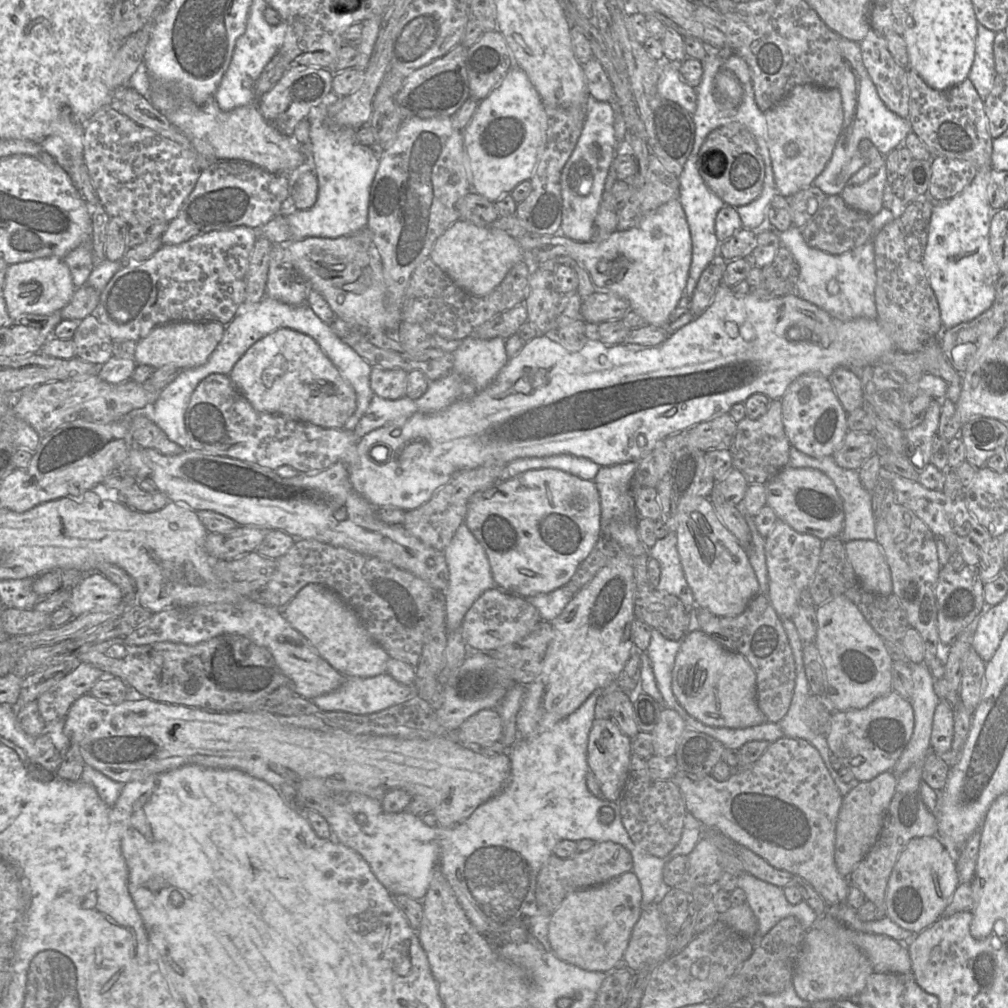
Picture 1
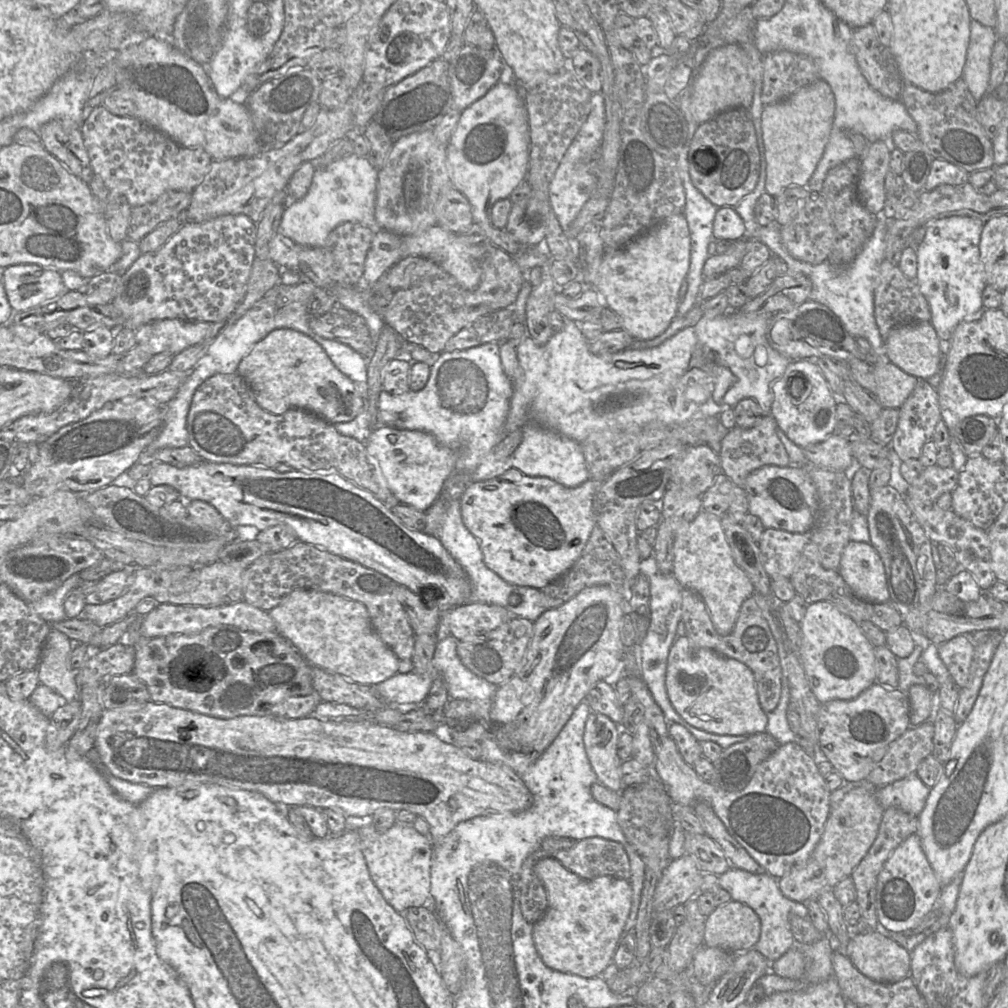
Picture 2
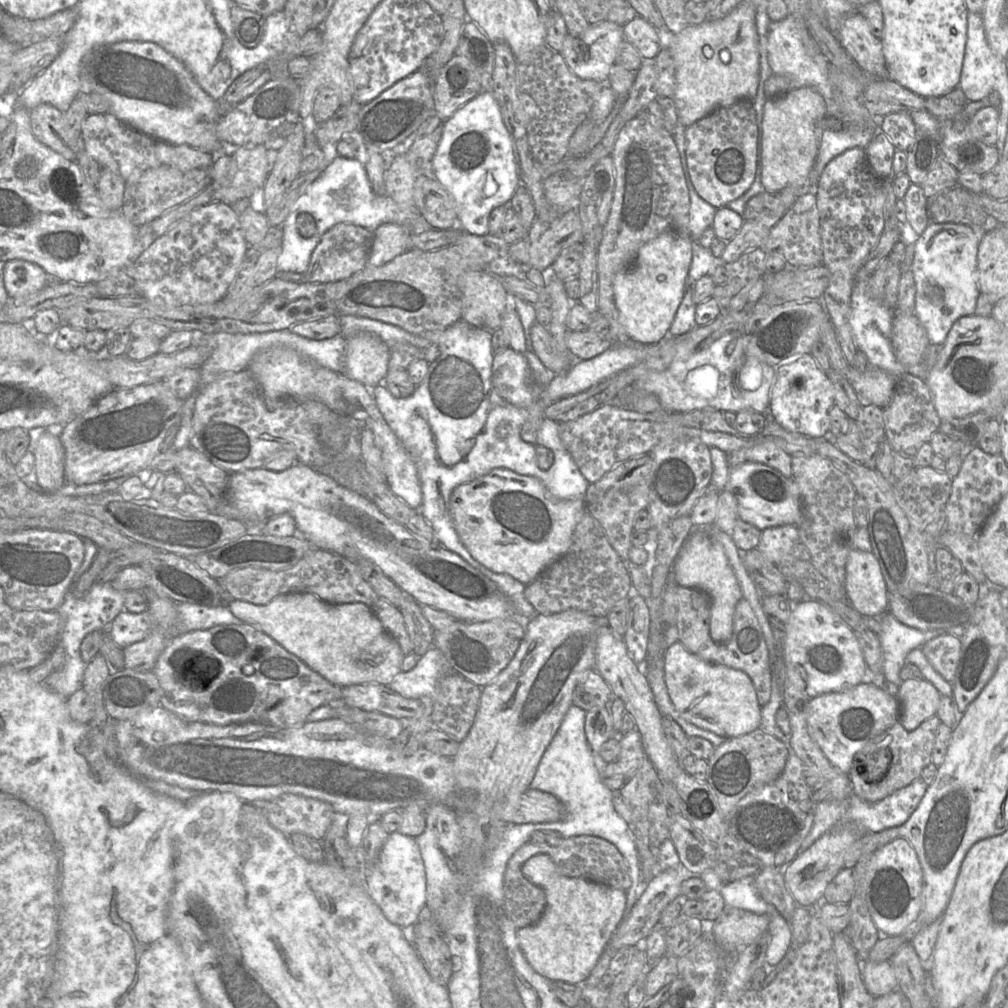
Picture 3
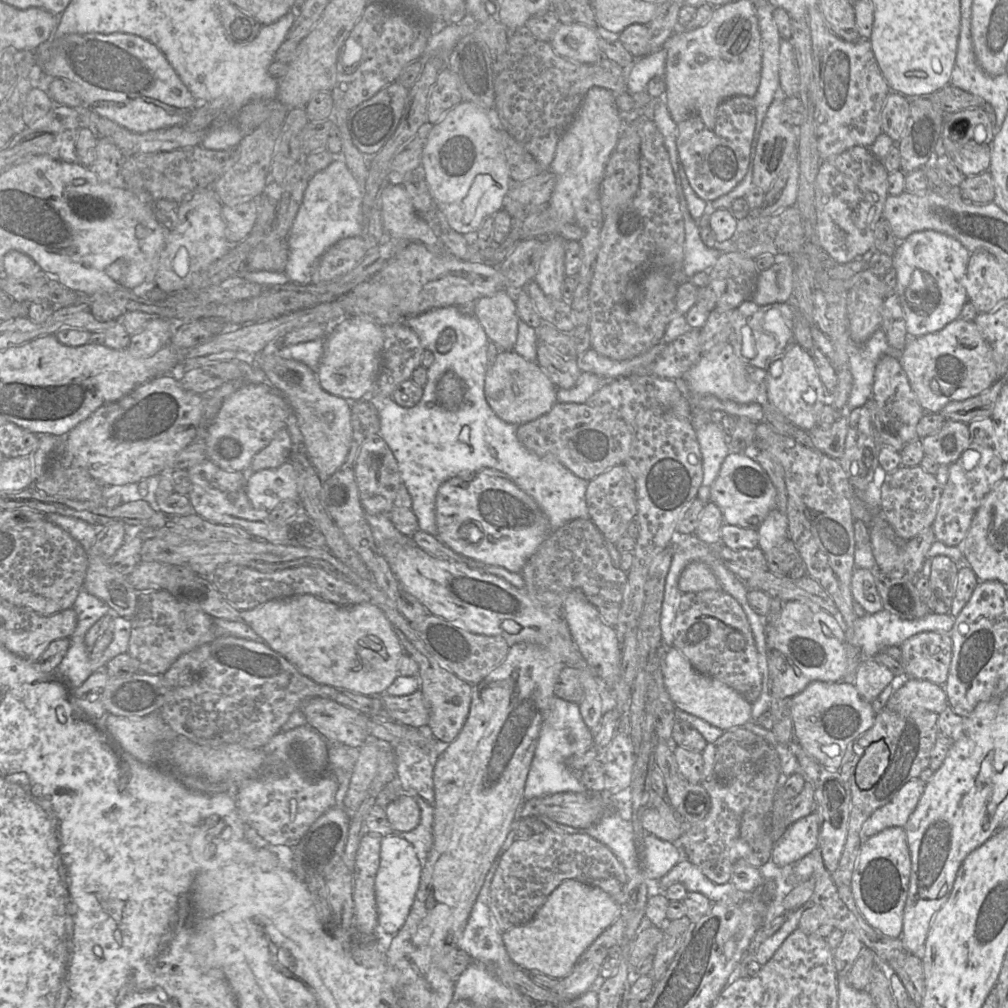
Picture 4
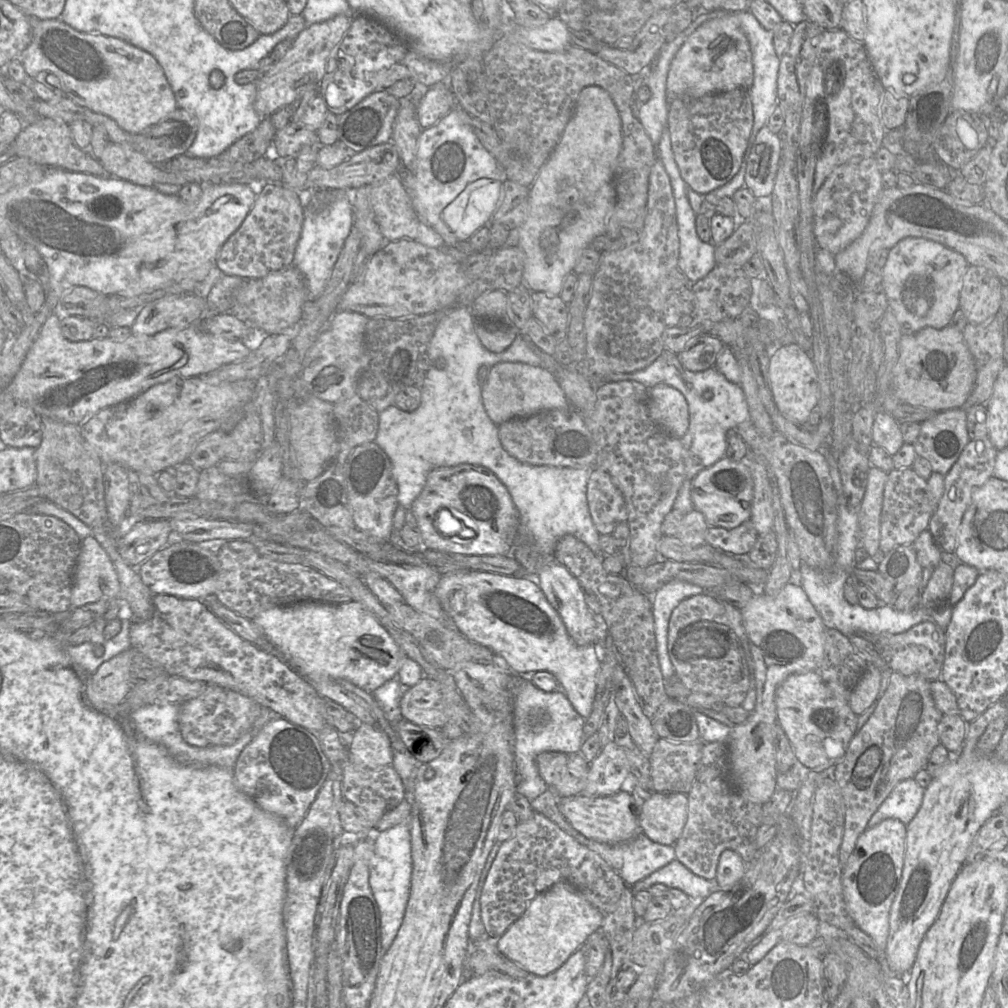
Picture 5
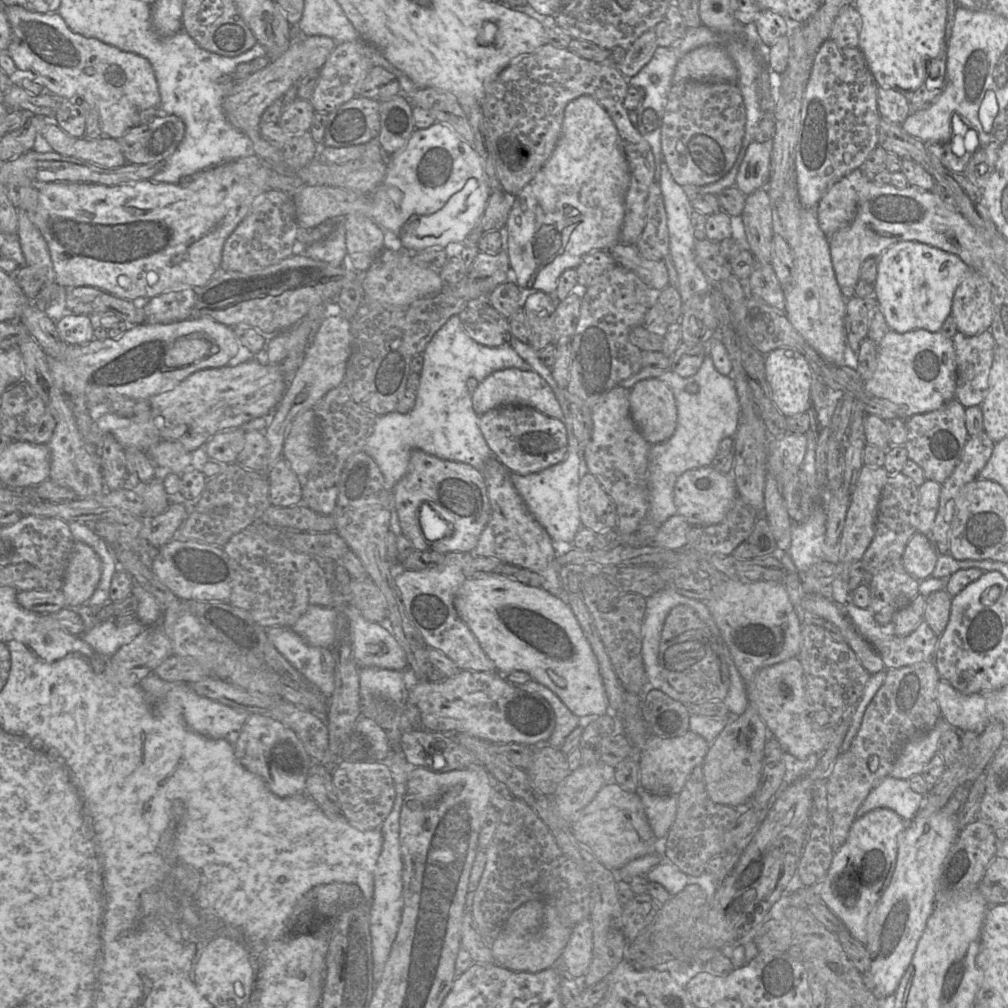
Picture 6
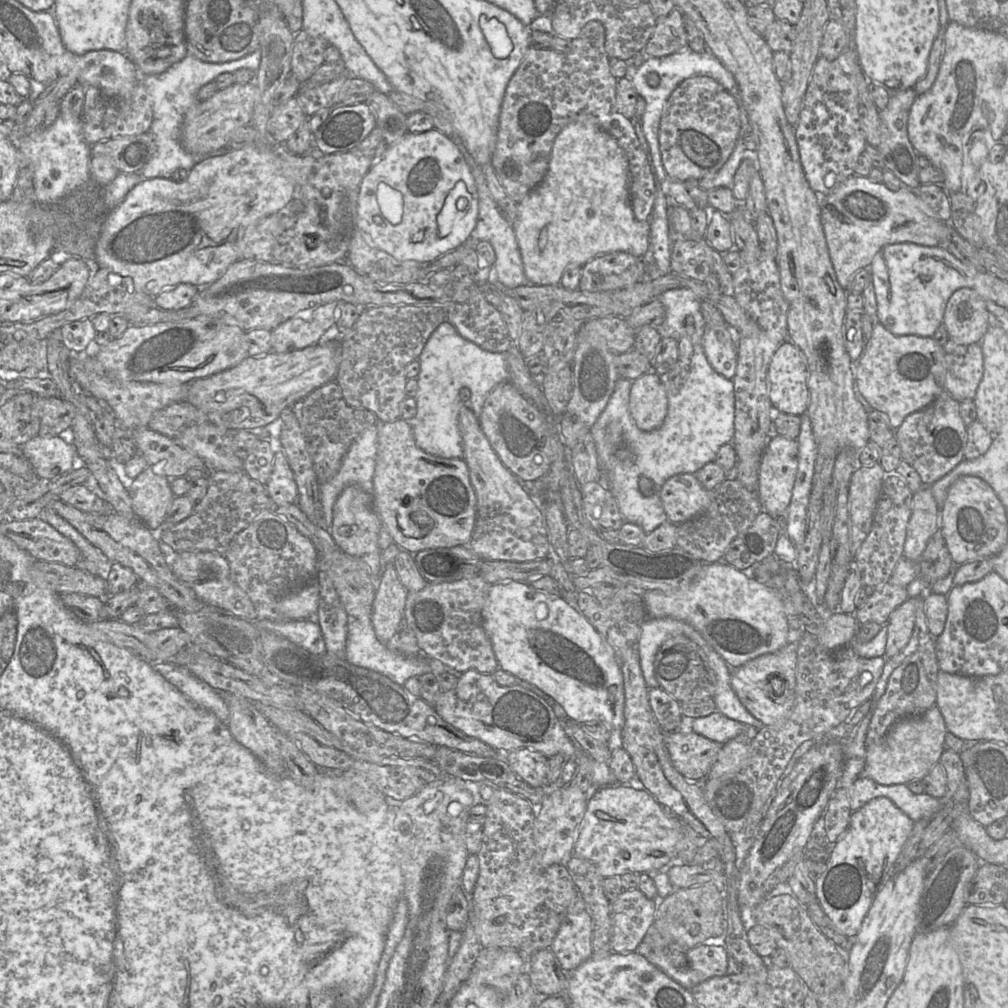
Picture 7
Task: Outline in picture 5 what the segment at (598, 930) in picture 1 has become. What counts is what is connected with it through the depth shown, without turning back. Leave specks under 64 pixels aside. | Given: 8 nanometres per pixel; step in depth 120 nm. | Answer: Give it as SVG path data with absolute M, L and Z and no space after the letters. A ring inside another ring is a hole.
M567 881L539 893L525 912L497 940L501 954L530 974L546 976L560 968L587 938L601 930L604 914Z

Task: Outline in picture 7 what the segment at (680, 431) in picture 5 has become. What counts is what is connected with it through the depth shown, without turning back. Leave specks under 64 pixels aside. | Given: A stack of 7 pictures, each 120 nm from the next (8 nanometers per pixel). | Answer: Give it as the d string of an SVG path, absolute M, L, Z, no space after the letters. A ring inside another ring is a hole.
M649 371L631 381L629 412L642 431L659 428L667 414L668 397L660 377Z

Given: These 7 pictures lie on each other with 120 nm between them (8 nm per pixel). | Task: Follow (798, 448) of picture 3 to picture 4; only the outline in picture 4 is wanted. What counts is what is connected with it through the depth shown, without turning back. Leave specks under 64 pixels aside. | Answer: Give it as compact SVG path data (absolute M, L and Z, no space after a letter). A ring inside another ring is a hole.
M630 375L608 380L587 403L557 402L548 413L518 425L516 430L518 440L526 449L540 457L554 456L572 473L586 481L619 464L624 464L634 479L637 508L634 519L638 522L639 534L631 551L633 562L627 571L627 588L620 602L618 621L613 627L621 646L627 633L638 626L650 566L655 557L669 545L679 519L690 502L697 497L702 484L702 455L694 429L709 421L721 424L724 415L721 411L693 408L691 421L677 416L672 408L681 397L682 394L673 380L651 375Z

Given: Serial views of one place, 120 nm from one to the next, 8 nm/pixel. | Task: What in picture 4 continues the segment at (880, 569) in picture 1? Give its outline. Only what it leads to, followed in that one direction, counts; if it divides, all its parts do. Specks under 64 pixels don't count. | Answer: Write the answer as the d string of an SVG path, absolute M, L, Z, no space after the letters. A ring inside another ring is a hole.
M856 568L851 579L853 600L858 602L863 609L874 614L884 609L881 596L877 590L874 574L869 569Z

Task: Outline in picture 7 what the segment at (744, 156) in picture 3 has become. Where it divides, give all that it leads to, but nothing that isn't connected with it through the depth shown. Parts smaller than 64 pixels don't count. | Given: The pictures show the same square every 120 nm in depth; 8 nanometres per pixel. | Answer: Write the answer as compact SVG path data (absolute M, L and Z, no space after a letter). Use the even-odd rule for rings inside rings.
M709 76L683 80L667 99L659 125L659 149L666 175L685 181L715 174L732 154L740 128L738 104L721 84Z

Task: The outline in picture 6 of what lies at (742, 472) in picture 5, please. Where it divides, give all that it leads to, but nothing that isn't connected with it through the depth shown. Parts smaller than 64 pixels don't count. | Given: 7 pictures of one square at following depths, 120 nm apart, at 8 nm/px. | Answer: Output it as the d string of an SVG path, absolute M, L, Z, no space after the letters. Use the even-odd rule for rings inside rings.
M710 466L684 472L677 478L673 489L677 514L683 516L692 526L710 526L720 523L737 496L733 469L729 474L721 474Z

